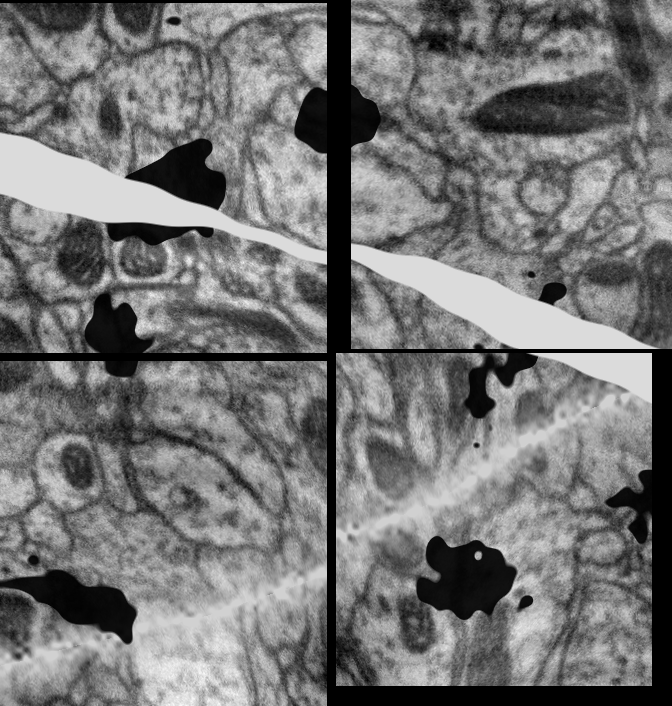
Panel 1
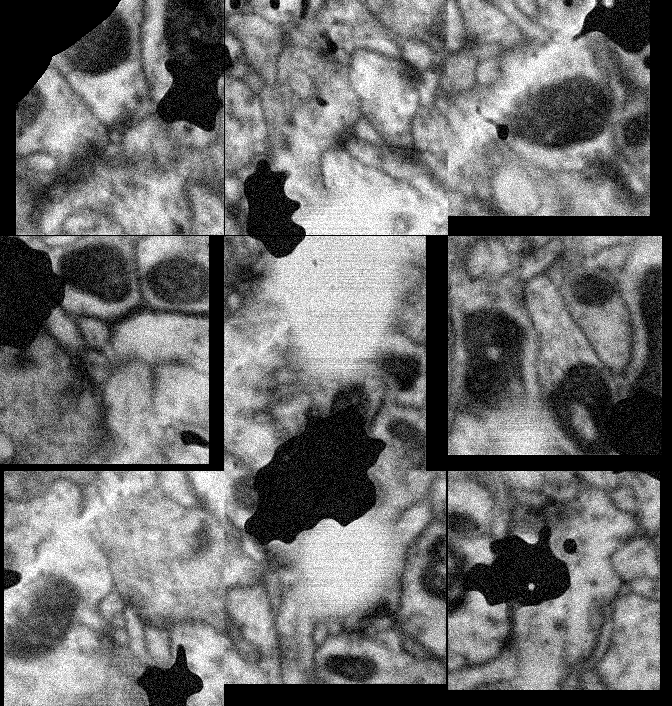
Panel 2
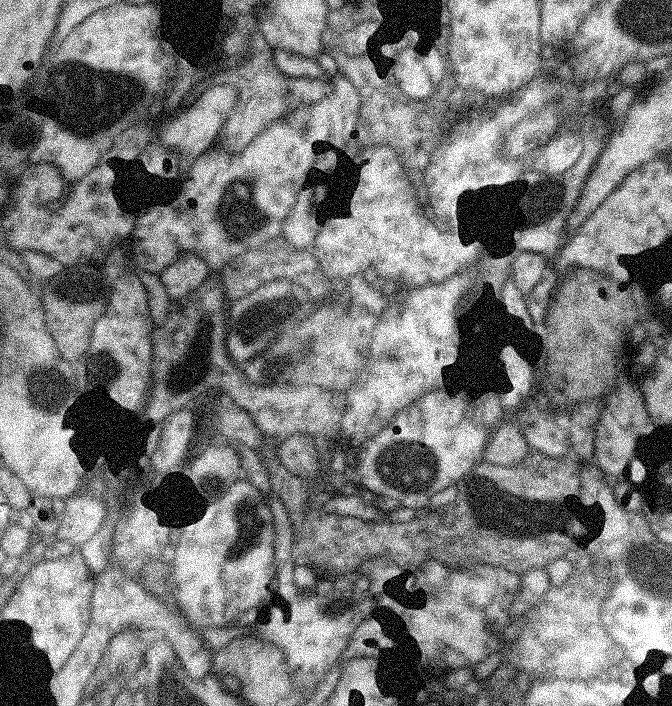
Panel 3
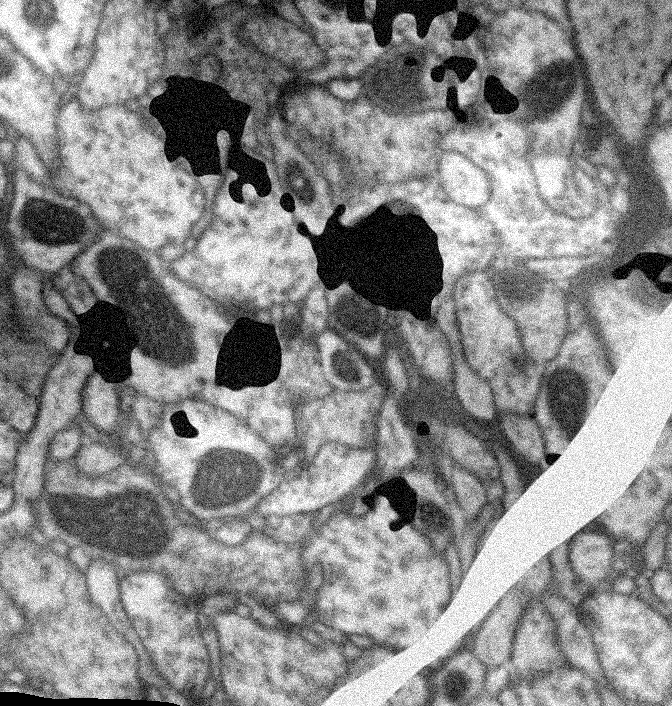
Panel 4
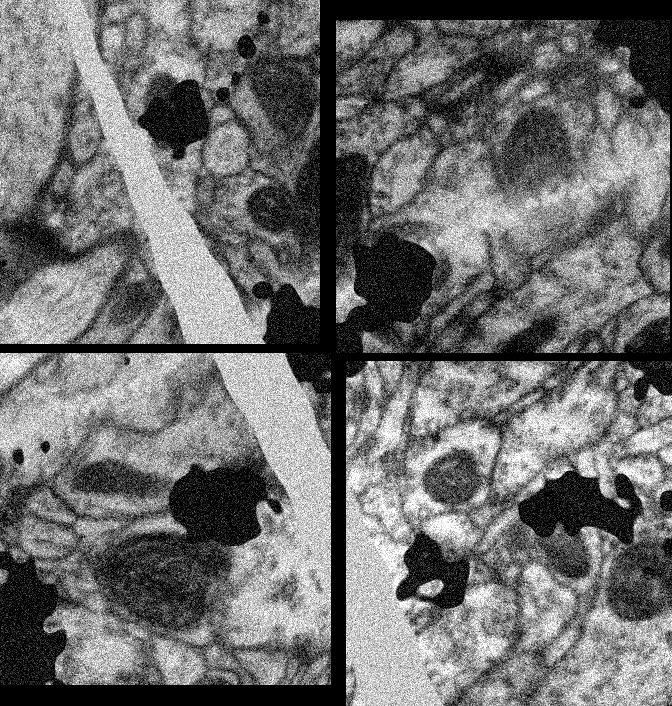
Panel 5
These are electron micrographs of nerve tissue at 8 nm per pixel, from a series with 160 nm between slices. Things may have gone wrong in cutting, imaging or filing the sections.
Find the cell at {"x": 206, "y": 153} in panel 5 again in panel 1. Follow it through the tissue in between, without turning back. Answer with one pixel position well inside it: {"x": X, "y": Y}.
{"x": 543, "y": 194}

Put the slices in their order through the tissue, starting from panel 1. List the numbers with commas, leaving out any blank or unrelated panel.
1, 2, 3, 4, 5

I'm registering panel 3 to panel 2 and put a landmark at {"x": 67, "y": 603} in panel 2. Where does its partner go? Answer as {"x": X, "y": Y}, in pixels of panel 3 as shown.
{"x": 622, "y": 566}

